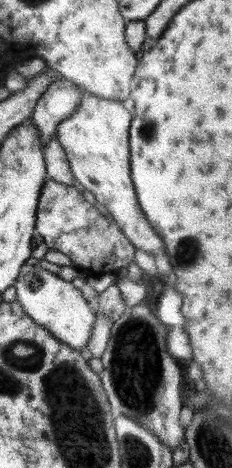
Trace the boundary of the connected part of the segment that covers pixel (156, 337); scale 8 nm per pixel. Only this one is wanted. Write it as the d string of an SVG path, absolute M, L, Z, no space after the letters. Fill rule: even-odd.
M146 300L136 304L133 308L127 308L111 327L107 348L101 355L104 368L99 376L103 390L111 402L110 406L117 408L122 415L135 419L135 422L141 426L147 427L147 430L155 434L173 452L185 440L186 428L179 421L179 412L184 406L181 400L181 386L185 383L183 376L187 374L183 372L183 364L168 354L166 335L165 326L153 315Z

